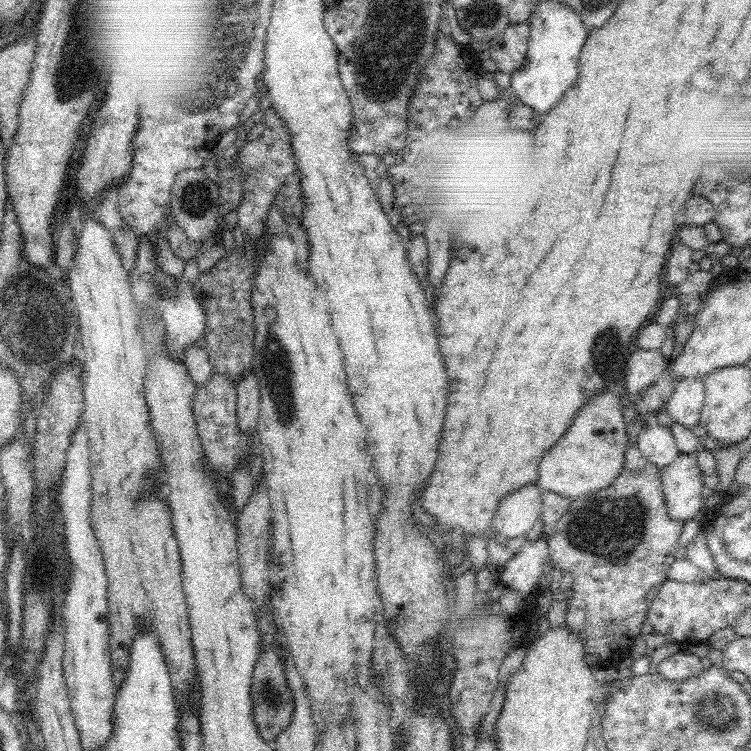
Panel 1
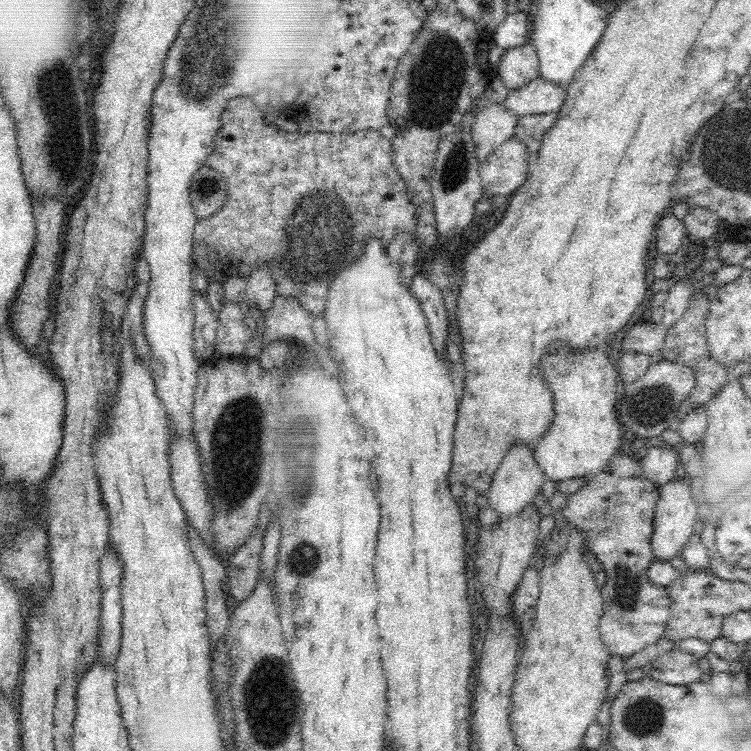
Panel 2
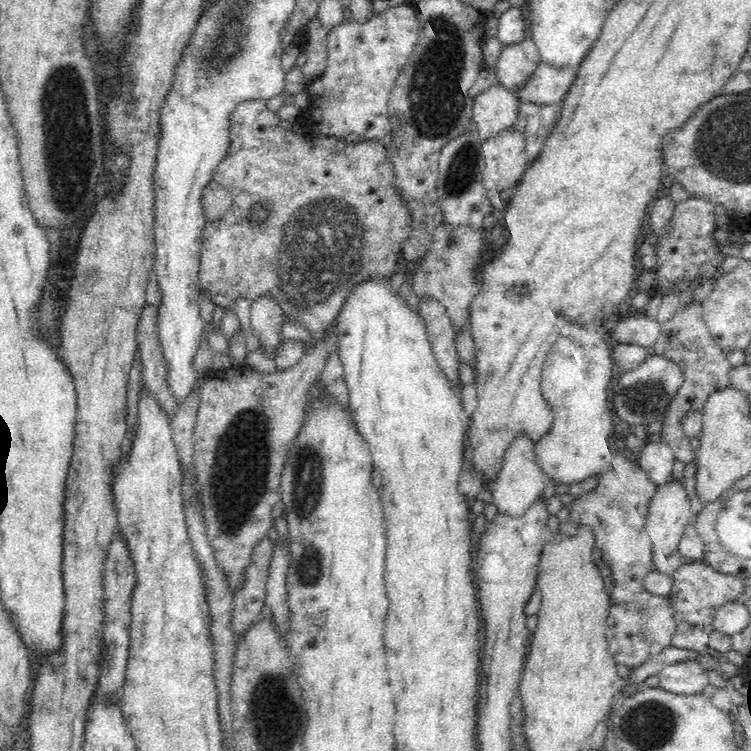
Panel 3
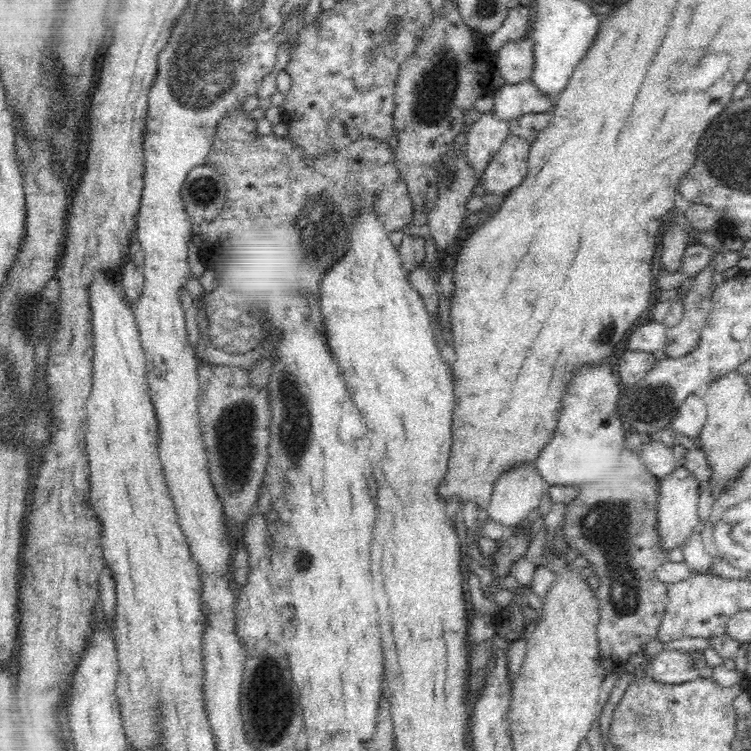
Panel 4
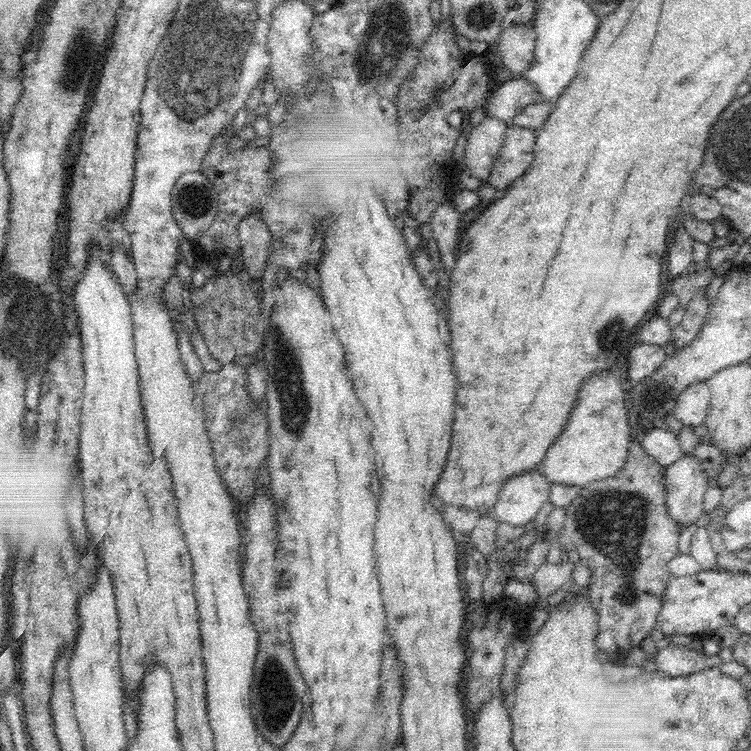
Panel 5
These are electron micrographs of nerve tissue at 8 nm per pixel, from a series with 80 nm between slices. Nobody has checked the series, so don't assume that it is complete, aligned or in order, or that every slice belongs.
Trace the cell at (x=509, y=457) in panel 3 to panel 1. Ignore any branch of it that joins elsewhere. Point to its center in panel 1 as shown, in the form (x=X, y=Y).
(x=519, y=512)

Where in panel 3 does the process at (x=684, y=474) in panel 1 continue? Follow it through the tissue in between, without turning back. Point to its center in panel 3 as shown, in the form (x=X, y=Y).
(x=669, y=513)

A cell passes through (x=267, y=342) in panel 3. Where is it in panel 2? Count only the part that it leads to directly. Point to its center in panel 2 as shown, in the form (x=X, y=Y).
(x=261, y=291)

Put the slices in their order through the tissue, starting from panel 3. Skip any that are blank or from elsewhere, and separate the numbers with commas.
3, 2, 4, 5, 1

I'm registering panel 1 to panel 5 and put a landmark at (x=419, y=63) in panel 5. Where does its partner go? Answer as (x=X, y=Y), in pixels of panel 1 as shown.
(x=424, y=57)

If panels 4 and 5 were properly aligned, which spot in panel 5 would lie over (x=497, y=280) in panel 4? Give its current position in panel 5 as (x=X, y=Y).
(x=502, y=274)

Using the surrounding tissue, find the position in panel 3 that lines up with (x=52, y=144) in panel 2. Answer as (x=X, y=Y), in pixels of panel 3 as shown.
(x=56, y=153)

